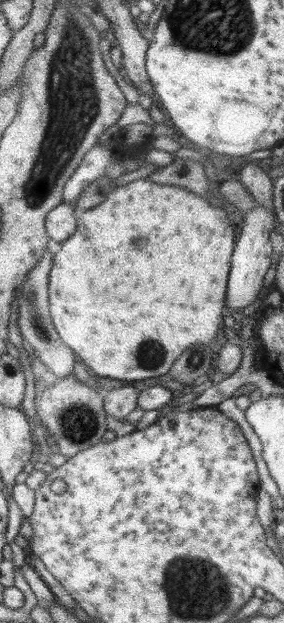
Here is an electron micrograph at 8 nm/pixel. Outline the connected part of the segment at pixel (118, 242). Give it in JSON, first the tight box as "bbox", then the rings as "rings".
{"bbox":[48,180,235,380],"rings":[[[134,180],[125,186],[113,187],[106,196],[106,201],[98,204],[95,208],[80,211],[77,217],[77,228],[72,237],[69,237],[60,246],[60,251],[53,257],[52,268],[49,272],[48,290],[50,294],[50,314],[54,320],[56,330],[60,332],[62,340],[70,344],[74,354],[80,356],[98,376],[114,378],[114,380],[144,380],[156,378],[166,374],[172,368],[174,360],[186,350],[186,348],[210,342],[218,326],[223,326],[222,312],[226,310],[224,298],[226,298],[226,280],[230,270],[230,256],[233,255],[235,230],[224,210],[212,207],[206,199],[202,199],[187,189],[157,184],[150,180]]]}

